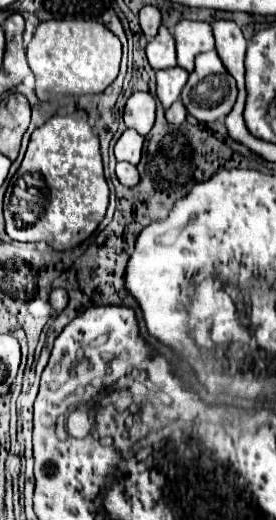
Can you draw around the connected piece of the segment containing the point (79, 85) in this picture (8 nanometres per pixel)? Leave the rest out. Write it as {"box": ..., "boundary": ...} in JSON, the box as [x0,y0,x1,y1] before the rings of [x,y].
{"box":[27,18,121,100],"boundary":[[[61,18],[41,22],[27,46],[27,62],[37,78],[37,98],[49,100],[55,94],[99,94],[119,74],[121,42],[97,20]]]}

